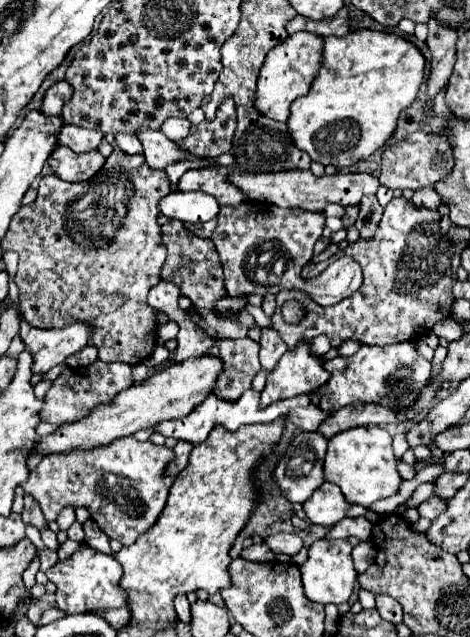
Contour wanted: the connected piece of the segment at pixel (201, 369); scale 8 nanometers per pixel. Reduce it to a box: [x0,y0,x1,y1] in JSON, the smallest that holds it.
[36,355,224,455]

